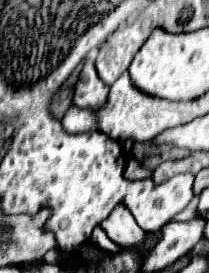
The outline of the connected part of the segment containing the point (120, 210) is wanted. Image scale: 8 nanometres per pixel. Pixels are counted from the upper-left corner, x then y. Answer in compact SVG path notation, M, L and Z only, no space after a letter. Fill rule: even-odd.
M118 205L108 215L108 219L102 221L102 229L122 249L142 247L148 241L148 237L150 237L150 233L146 233L144 229L140 229L138 223L132 219L130 211L126 207L122 207L122 205Z

